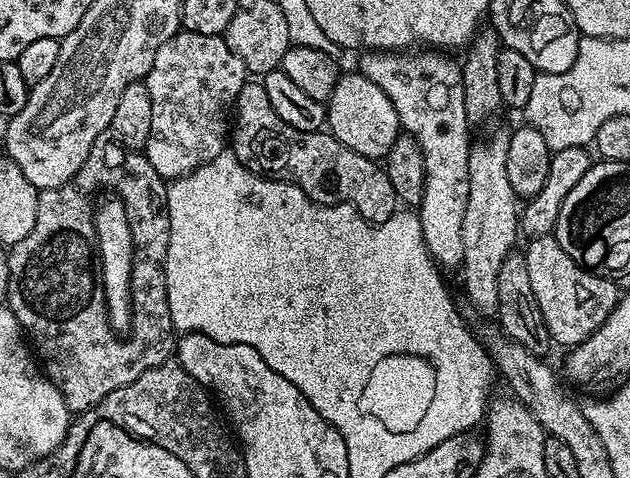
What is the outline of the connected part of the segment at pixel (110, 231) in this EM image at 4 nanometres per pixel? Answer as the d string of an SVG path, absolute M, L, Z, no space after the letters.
M106 194L102 198L102 201L97 201L94 204L96 260L100 265L100 279L104 290L104 298L106 299L106 313L110 319L110 327L119 334L126 334L131 331L134 322L134 243L132 242L132 226L128 222L126 202L121 195Z

